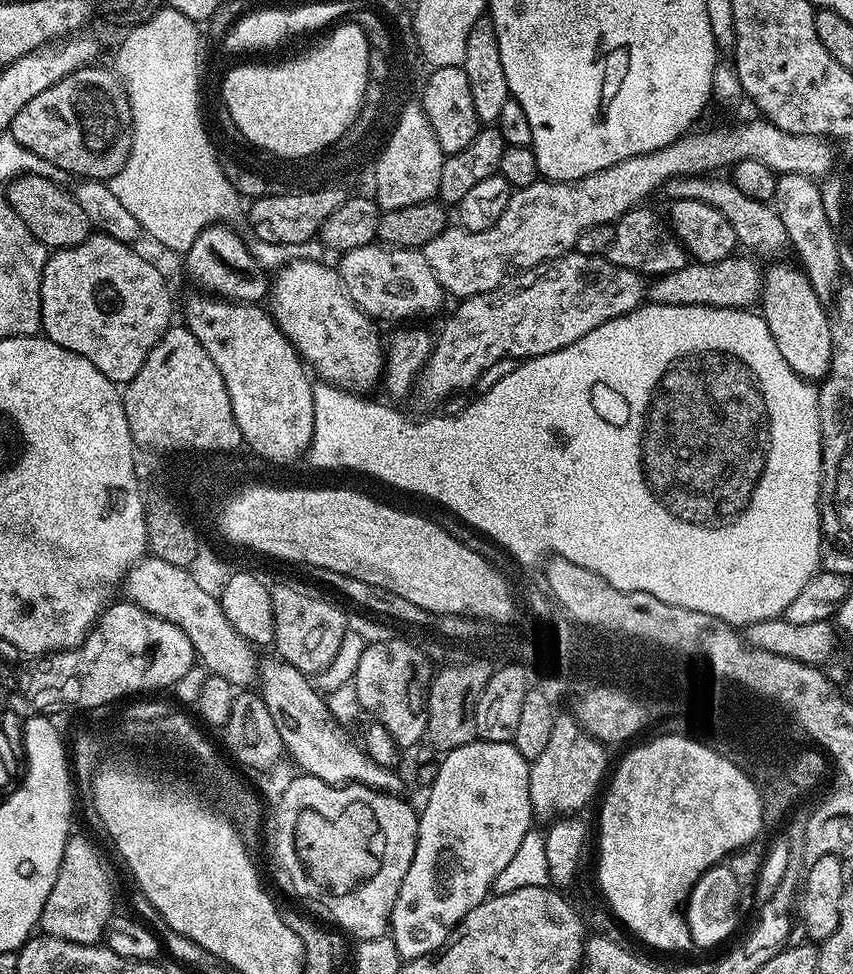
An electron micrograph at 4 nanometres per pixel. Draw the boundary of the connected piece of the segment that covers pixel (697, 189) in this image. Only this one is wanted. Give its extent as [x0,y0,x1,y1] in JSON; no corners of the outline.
[662,174,790,262]

